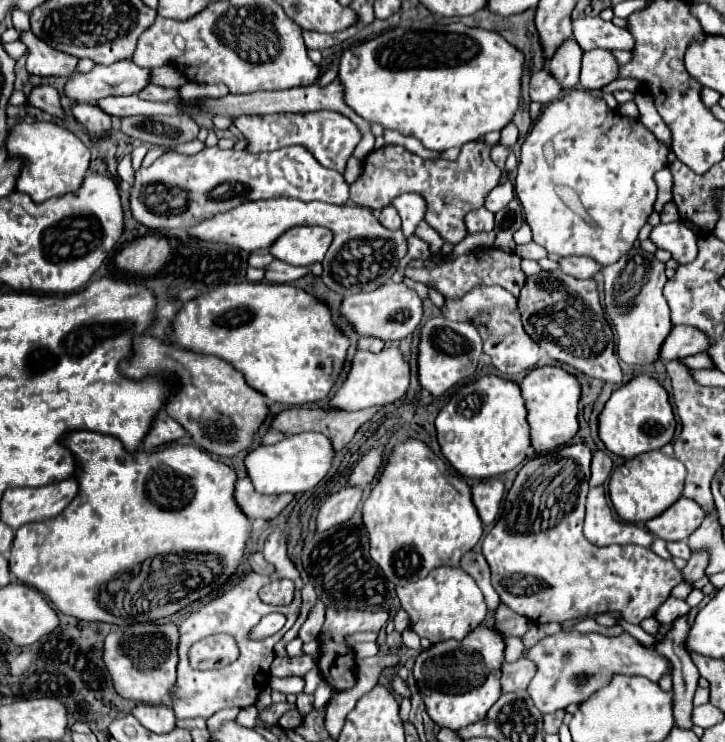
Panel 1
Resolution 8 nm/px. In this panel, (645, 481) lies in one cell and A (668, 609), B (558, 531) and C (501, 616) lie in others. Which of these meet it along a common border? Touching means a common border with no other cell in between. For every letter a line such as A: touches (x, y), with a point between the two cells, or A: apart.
A: apart
B: apart
C: apart

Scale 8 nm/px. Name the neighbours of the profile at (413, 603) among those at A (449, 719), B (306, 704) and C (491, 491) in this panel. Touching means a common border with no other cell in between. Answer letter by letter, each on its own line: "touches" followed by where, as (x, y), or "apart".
A: touches (456, 638)
B: apart
C: apart

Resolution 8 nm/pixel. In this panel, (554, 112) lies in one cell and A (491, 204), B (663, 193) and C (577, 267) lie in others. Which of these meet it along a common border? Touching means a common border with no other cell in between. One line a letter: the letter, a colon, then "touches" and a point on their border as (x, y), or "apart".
A: touches (513, 190)
B: touches (656, 186)
C: touches (582, 256)

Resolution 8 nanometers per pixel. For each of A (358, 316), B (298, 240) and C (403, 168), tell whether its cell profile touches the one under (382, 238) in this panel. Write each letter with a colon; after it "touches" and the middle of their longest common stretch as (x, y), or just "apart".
A: touches (368, 291)
B: touches (310, 225)
C: touches (363, 206)

